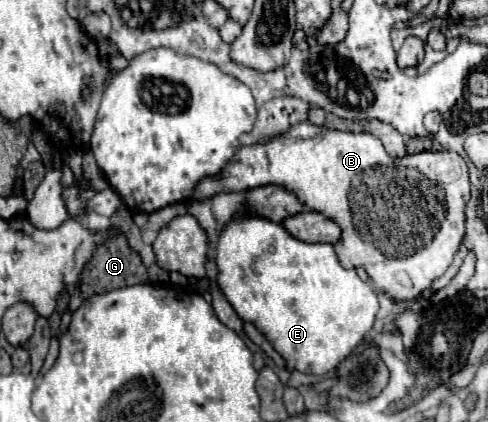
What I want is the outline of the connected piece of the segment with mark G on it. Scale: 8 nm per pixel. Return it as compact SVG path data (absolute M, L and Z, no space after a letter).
M118 235L96 249L94 259L84 269L80 291L82 299L88 299L92 295L102 295L118 287L146 281L148 275L140 255L130 249L126 237Z

